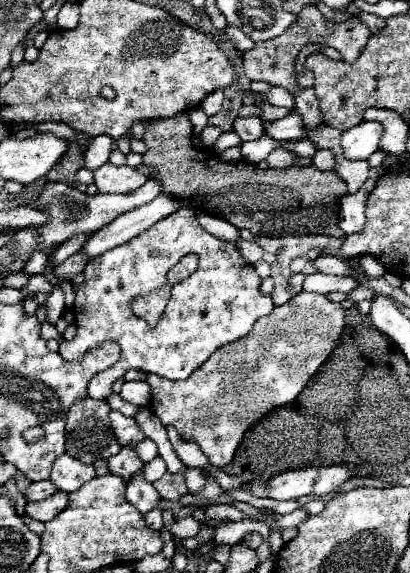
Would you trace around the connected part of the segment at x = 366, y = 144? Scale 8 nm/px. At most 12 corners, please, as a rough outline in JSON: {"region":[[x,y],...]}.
{"region":[[361,122],[341,135],[347,160],[367,160],[383,126]]}

